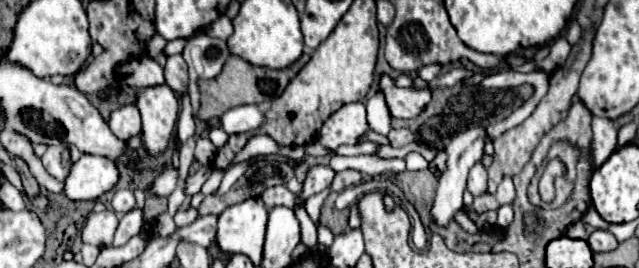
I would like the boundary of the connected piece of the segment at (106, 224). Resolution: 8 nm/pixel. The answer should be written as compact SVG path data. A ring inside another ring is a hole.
M106 209L102 213L90 213L90 217L86 219L84 231L82 231L82 241L96 245L96 247L108 247L112 245L112 237L114 231L118 227L118 217L114 211Z

